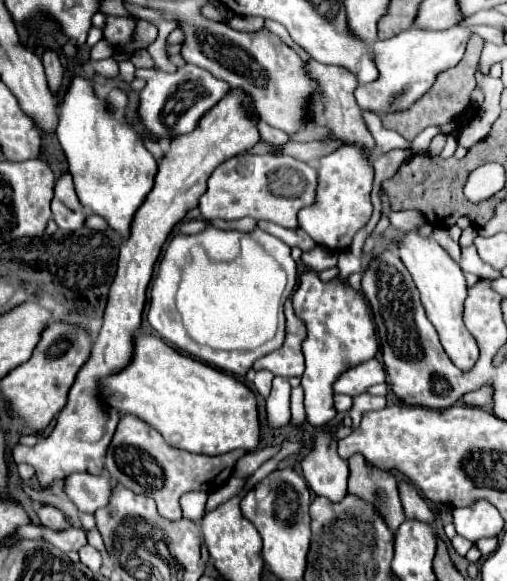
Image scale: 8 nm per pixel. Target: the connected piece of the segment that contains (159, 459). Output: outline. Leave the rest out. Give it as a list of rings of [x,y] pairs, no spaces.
[[[126,413],[122,415],[118,429],[114,433],[114,439],[108,447],[106,453],[106,471],[110,479],[122,483],[124,487],[132,489],[134,493],[144,493],[150,495],[162,517],[170,521],[182,519],[180,511],[180,497],[188,491],[196,489],[206,489],[206,491],[216,491],[220,489],[234,473],[236,461],[244,455],[244,451],[230,451],[222,455],[198,455],[190,451],[182,451],[176,447],[170,447],[164,437],[146,421],[136,419],[134,415]]]

